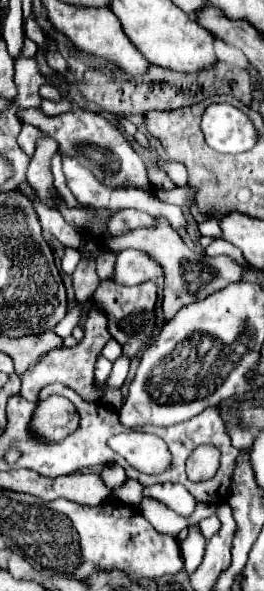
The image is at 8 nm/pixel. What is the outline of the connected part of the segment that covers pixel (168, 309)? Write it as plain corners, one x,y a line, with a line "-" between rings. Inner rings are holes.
157,219
157,227
155,229
135,229
131,233
125,233
121,237
113,237
105,241
107,245
101,247
101,243
93,243
91,239
83,239
81,243
81,253
85,257
97,257
101,251
123,251
127,247
135,247
141,251
147,251
165,271
165,289
163,289
163,317
165,321
169,321
181,307
185,307
187,303
193,303
197,297
203,295
203,299
207,295
211,295
213,291
219,291
223,287
227,287
233,281
239,281
245,275
245,269
241,265
237,265
233,259
219,255
219,257
207,257
207,255
197,255
193,253
183,239
177,235
177,231
169,225
167,219

